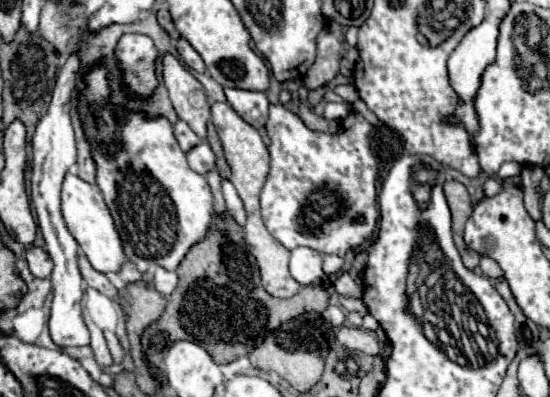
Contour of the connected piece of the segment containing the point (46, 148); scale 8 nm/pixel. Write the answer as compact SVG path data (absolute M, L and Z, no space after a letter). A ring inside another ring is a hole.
M69 56L65 66L57 76L57 86L53 90L53 98L49 104L47 114L39 120L37 130L33 134L33 176L31 176L31 200L37 214L37 226L45 238L45 250L53 260L51 284L53 284L53 306L49 316L49 330L51 338L57 346L85 346L89 344L89 330L81 318L81 294L83 294L83 278L77 268L77 242L69 234L63 216L61 216L61 182L67 170L75 164L75 136L71 128L69 108L71 108L71 92L77 82L79 72L79 58Z

